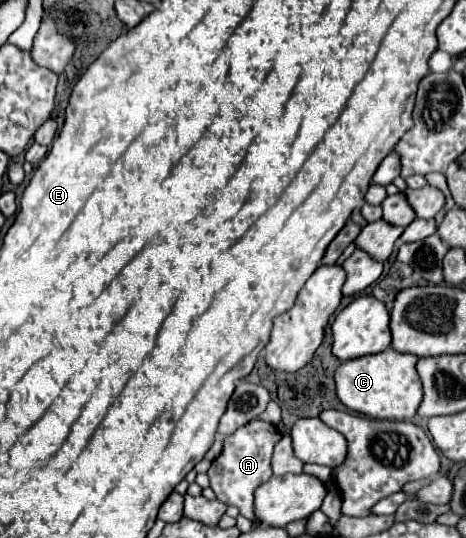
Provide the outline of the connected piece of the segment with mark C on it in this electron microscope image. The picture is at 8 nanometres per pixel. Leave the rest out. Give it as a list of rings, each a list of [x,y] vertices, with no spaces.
[[[388,348],[380,354],[370,354],[342,362],[336,370],[336,392],[342,404],[368,418],[382,420],[410,420],[422,400],[422,384],[416,372],[418,358],[412,354],[396,352]]]

